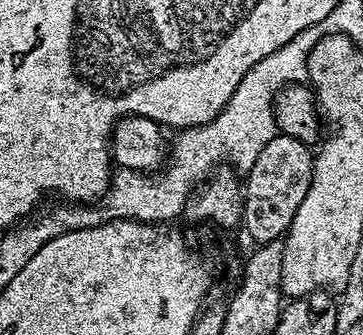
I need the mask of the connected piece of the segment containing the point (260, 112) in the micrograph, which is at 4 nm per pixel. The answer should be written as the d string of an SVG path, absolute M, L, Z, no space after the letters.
M312 25L294 35L290 43L278 47L278 51L266 55L266 59L254 63L254 67L242 75L242 83L238 83L234 95L230 95L226 107L222 107L217 117L205 125L181 129L175 134L176 141L174 137L170 156L159 171L140 173L136 169L117 168L108 182L108 189L98 201L100 213L104 213L104 222L125 219L172 223L177 220L175 217L179 213L181 216L187 210L189 197L213 171L231 167L237 174L247 175L258 160L262 147L266 147L266 143L270 143L270 139L277 135L273 97L285 85L294 85L307 78L308 56L321 36L321 26Z

